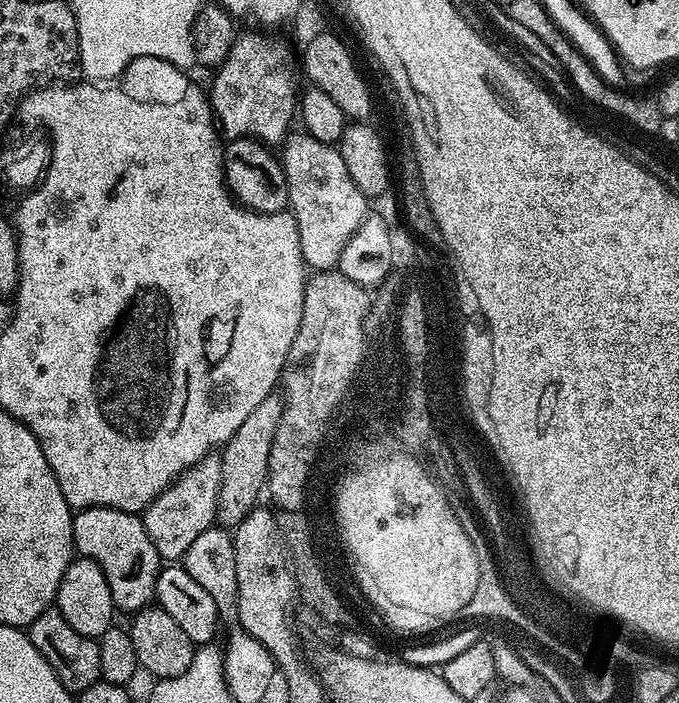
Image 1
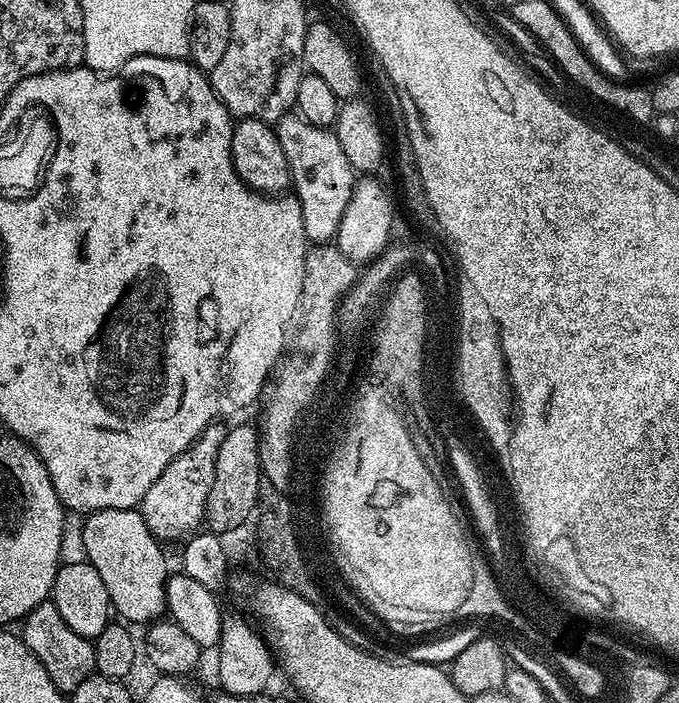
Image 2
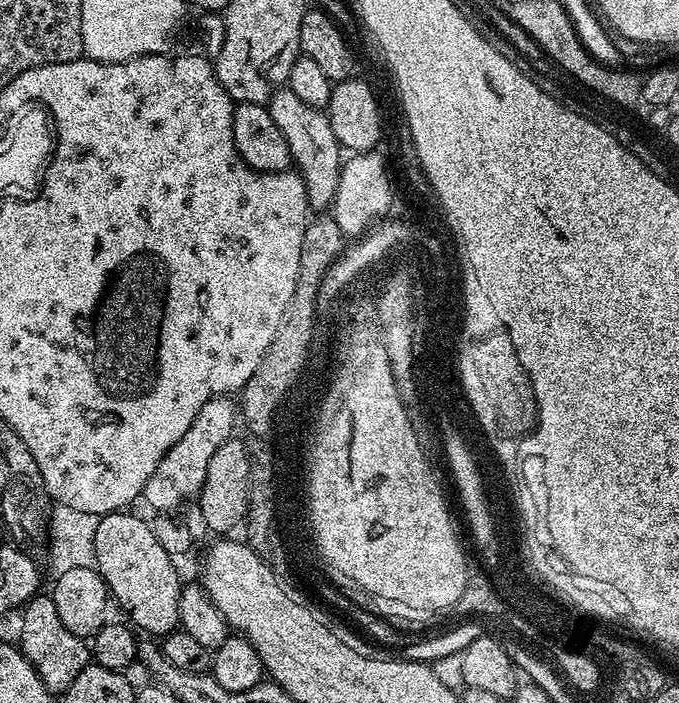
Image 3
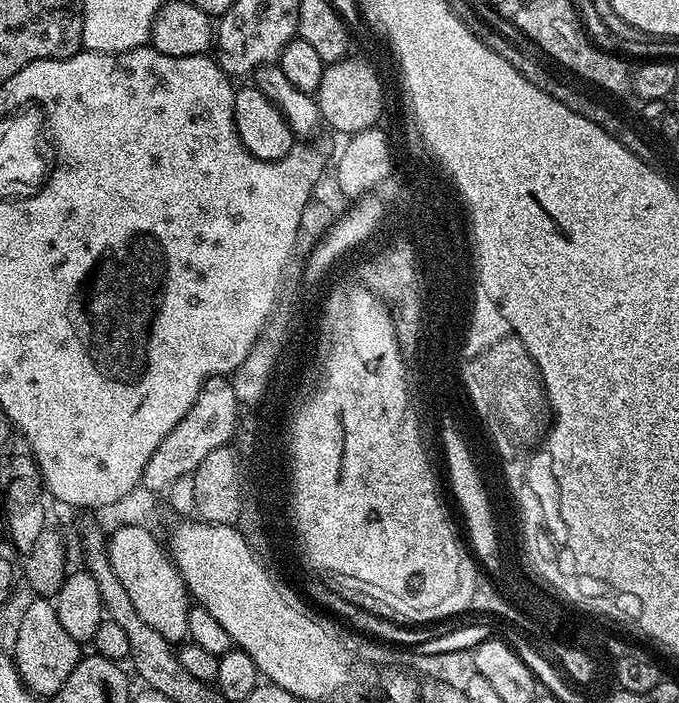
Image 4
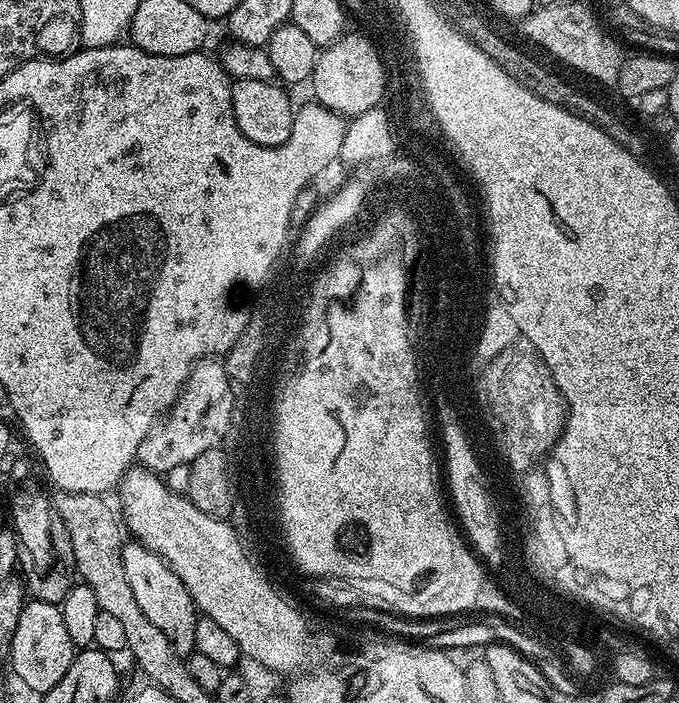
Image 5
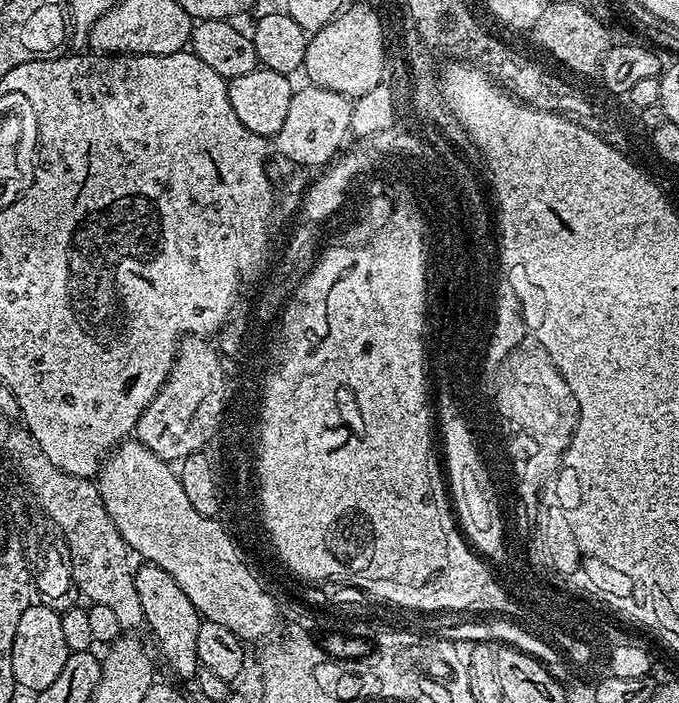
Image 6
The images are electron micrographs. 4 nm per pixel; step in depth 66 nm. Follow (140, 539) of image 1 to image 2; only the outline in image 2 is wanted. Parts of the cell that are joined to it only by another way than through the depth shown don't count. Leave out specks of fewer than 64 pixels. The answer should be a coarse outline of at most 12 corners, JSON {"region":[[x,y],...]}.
{"region":[[136,508],[87,513],[87,563],[111,611],[147,626],[170,569]]}

